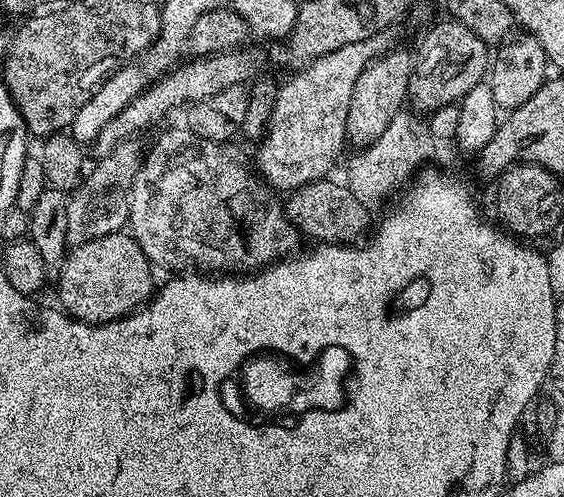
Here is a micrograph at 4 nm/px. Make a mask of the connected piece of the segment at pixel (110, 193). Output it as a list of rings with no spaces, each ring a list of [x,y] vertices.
[[[137,139],[120,142],[108,154],[103,155],[92,171],[71,193],[66,208],[67,238],[69,245],[80,245],[92,239],[119,233],[128,223],[129,200],[132,181],[144,160]]]

